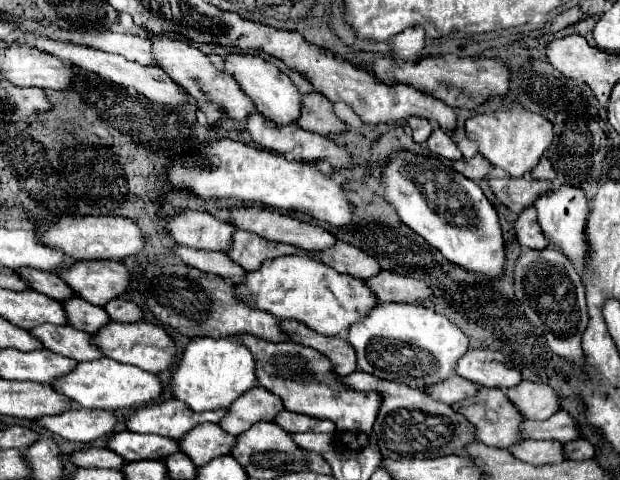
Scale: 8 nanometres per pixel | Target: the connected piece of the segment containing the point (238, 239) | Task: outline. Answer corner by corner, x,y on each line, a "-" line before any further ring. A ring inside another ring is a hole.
245,230
233,232
233,244
227,250
229,258
235,264
239,264
241,268
245,268
247,272
257,270
261,266
261,262
267,258
279,258
279,256
297,254
297,252
299,252
299,248
295,248
295,246
271,242
271,240
259,238
253,232
245,232

